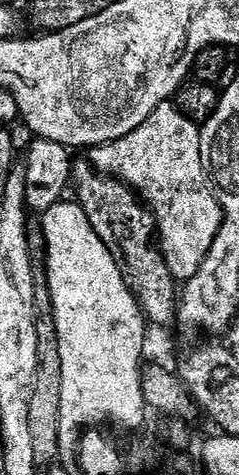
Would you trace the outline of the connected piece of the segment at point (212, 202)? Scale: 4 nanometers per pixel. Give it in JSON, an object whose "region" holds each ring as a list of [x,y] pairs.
{"region":[[[172,103],[161,104],[131,134],[110,144],[99,144],[88,153],[87,159],[98,172],[114,177],[129,185],[142,201],[151,209],[155,221],[155,232],[159,237],[161,253],[165,255],[167,266],[174,281],[186,282],[196,275],[208,251],[211,250],[222,221],[222,205],[211,187],[209,174],[205,170],[205,160],[201,156],[201,130],[178,110]]]}

